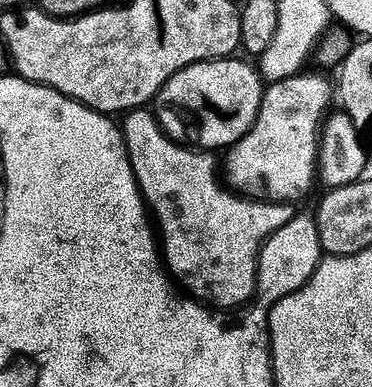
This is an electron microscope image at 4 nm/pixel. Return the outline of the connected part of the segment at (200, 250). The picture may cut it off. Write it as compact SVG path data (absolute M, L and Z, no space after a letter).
M139 108L131 111L130 117L148 124L141 127L140 134L136 137L140 144L140 153L131 154L132 170L158 226L158 233L162 238L162 260L169 274L177 282L184 281L185 294L205 289L208 294L202 298L203 304L213 310L236 311L247 306L256 296L262 250L269 239L290 225L294 216L293 206L288 203L254 201L226 187L221 170L220 173L216 170L216 161L212 158L215 156L203 149L172 140L164 133L155 112Z

